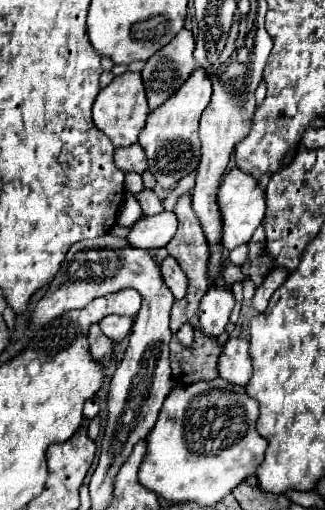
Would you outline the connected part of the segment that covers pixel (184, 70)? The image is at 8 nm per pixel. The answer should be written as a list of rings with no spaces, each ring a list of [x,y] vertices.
[[[188,28],[180,30],[170,44],[148,58],[142,70],[150,110],[164,104],[196,68],[194,36]]]

